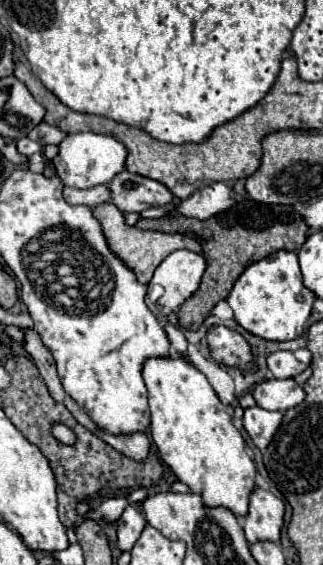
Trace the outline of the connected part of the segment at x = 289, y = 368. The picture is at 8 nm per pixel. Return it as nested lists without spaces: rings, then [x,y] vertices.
[[[284,350],[270,354],[266,358],[266,364],[268,364],[268,370],[274,374],[274,378],[292,378],[306,368],[306,364],[296,360],[292,352],[284,352]]]

